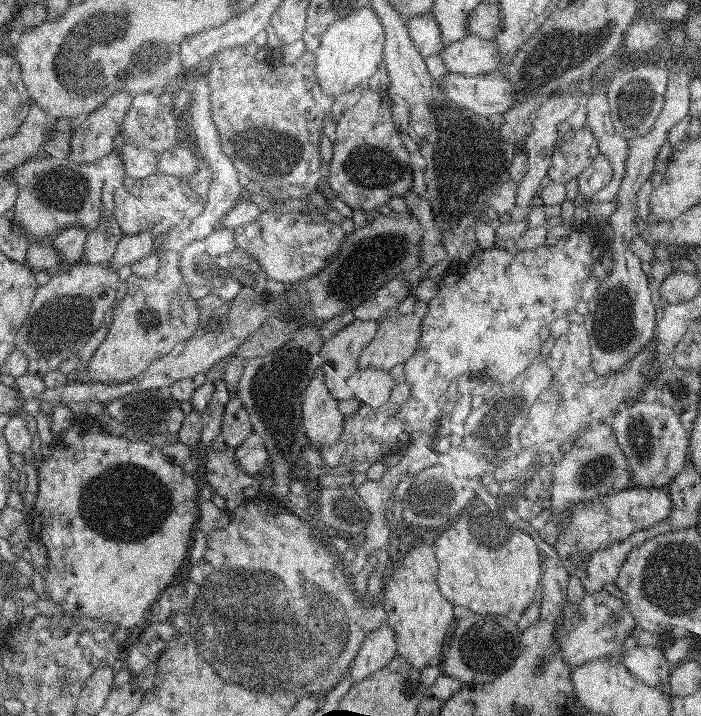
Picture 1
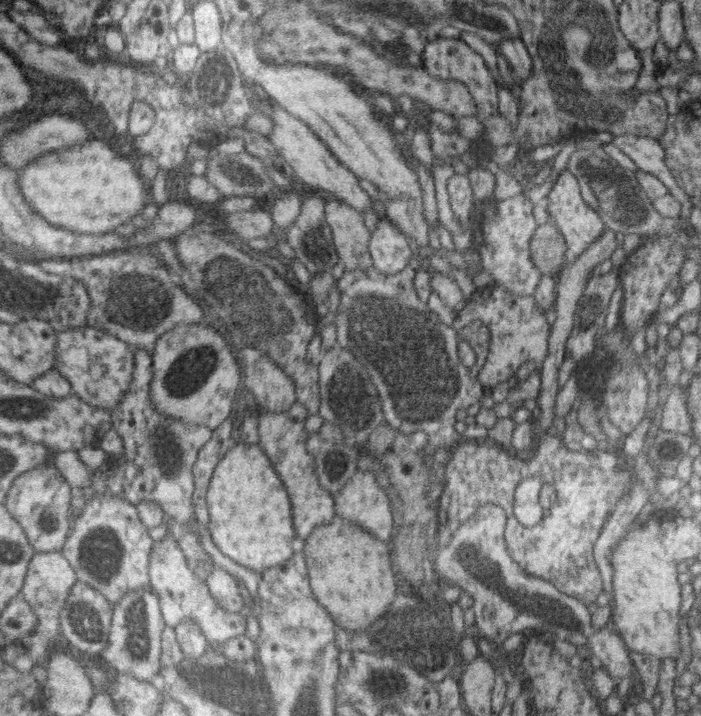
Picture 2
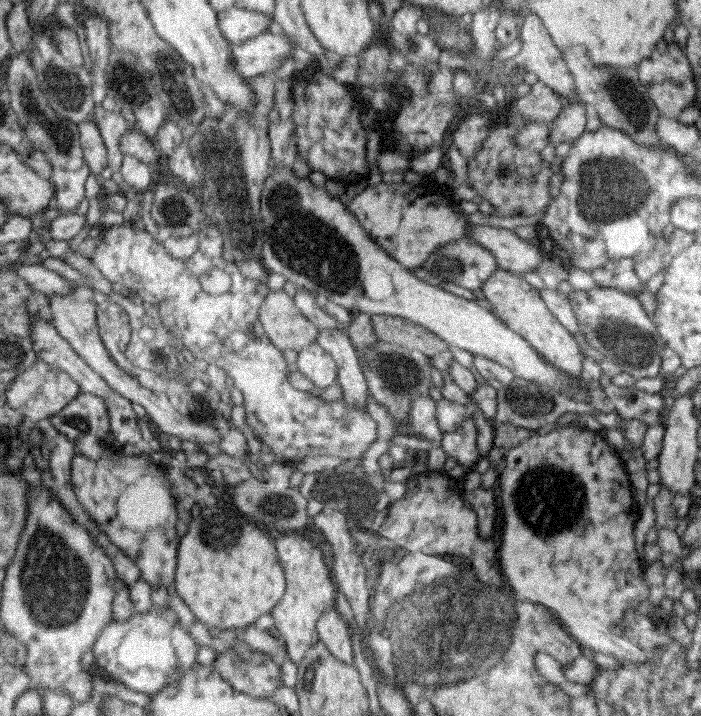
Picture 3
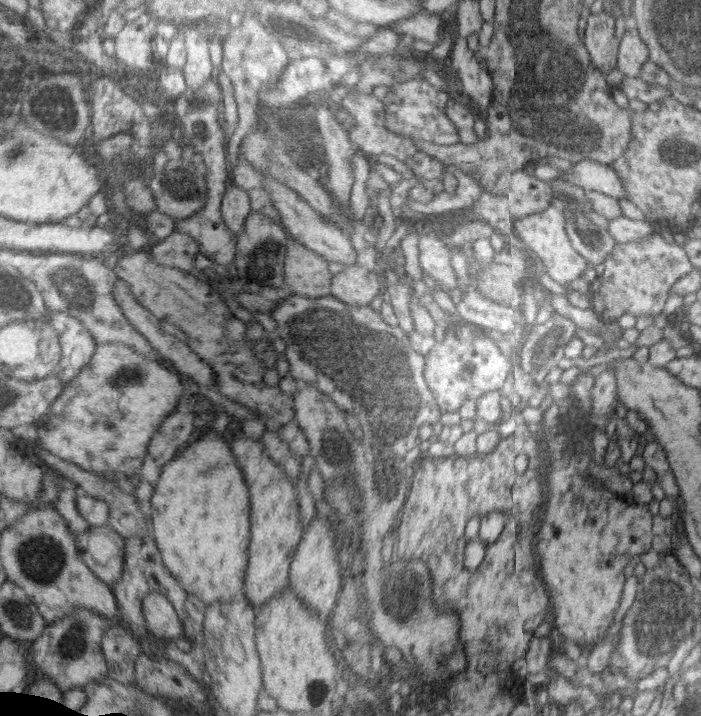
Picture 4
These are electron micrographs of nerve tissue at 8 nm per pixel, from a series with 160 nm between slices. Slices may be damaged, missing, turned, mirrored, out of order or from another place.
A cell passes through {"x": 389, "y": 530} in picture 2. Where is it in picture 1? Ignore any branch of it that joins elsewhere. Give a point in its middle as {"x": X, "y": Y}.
{"x": 378, "y": 648}

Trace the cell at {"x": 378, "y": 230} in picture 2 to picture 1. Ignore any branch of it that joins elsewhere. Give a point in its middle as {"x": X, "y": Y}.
{"x": 366, "y": 390}

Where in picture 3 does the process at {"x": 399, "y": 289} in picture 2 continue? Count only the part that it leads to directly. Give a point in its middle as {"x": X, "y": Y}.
{"x": 223, "y": 331}

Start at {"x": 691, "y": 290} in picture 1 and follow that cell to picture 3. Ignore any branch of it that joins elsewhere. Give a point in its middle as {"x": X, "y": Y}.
{"x": 45, "y": 281}

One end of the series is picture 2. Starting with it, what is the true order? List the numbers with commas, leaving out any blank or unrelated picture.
2, 4, 3, 1

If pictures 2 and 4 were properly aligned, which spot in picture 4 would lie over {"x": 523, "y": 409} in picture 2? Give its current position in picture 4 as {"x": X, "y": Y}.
{"x": 491, "y": 426}

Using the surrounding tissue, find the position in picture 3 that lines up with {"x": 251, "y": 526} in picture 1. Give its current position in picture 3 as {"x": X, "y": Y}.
{"x": 430, "y": 513}

